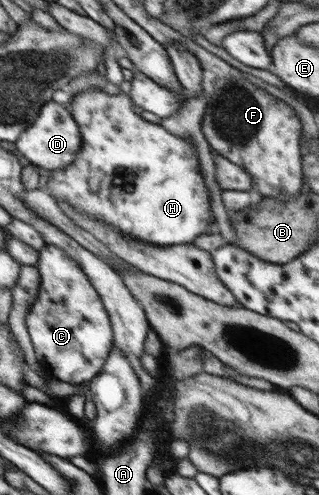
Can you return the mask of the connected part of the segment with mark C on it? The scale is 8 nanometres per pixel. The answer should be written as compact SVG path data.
M46 244L38 265L40 289L26 316L36 358L50 378L74 385L90 381L105 364L114 346L112 324L95 287L84 270L64 250Z

